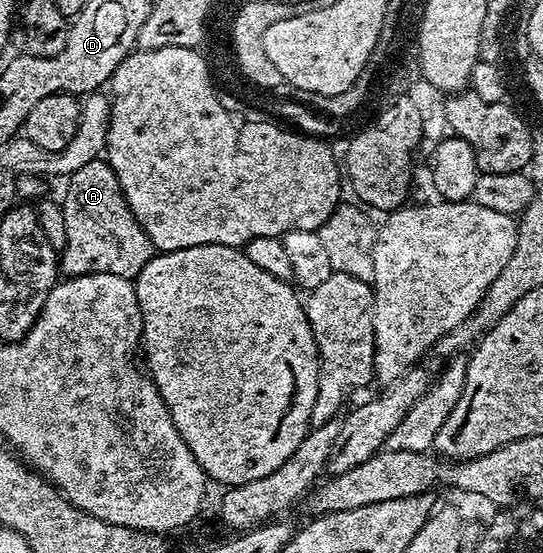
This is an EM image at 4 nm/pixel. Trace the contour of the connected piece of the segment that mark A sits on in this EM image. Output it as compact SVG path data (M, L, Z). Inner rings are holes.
M107 160L91 161L66 178L68 190L62 198L66 243L59 254L59 272L65 278L105 273L135 279L154 255L152 241L130 211L118 183L118 175Z

